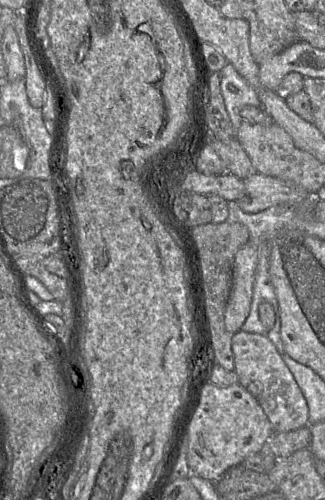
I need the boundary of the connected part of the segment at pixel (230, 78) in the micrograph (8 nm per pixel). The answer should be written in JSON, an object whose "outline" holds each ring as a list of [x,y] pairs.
{"outline":[[[231,63],[219,72],[220,87],[226,110],[229,114],[233,130],[234,138],[236,131],[244,120],[240,111],[245,105],[260,107],[259,97],[254,88],[235,70]]]}

